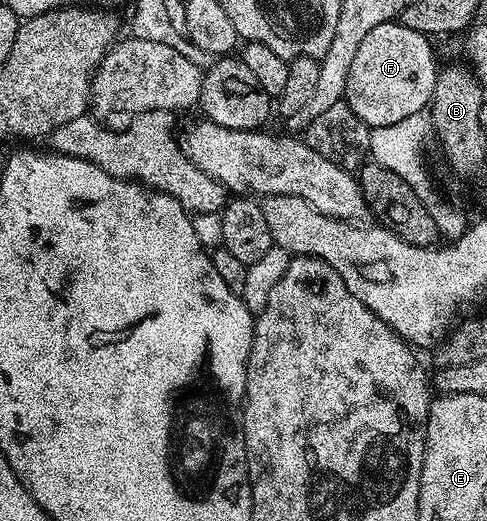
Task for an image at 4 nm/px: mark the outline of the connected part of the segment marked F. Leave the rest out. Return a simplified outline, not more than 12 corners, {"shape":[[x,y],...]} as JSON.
{"shape":[[373,27],[345,100],[376,129],[431,104],[441,70],[428,34]]}

